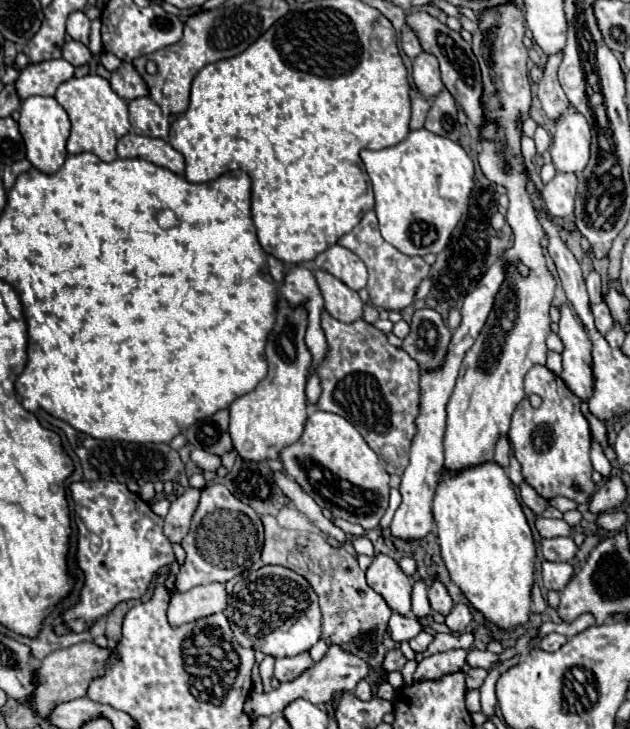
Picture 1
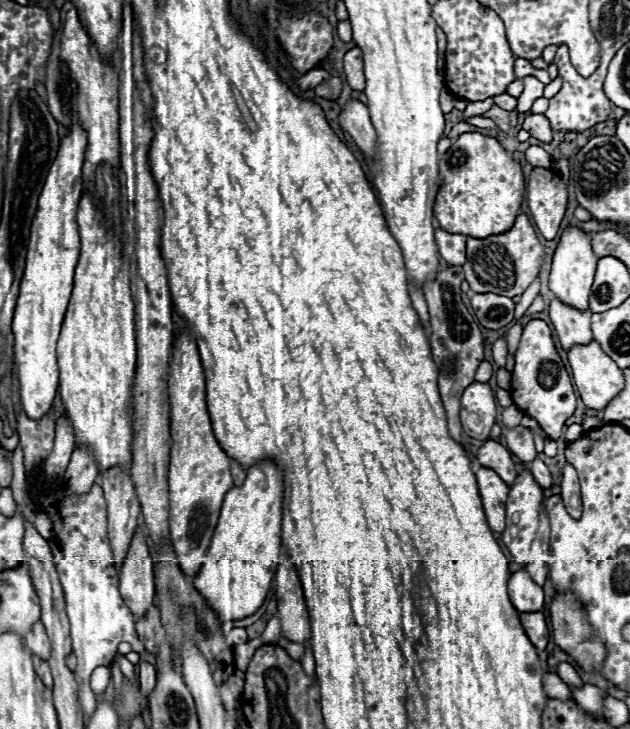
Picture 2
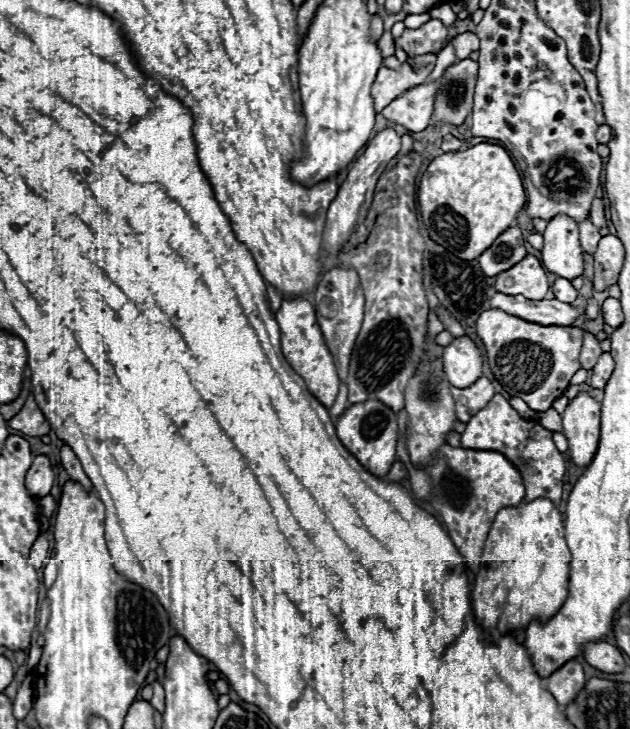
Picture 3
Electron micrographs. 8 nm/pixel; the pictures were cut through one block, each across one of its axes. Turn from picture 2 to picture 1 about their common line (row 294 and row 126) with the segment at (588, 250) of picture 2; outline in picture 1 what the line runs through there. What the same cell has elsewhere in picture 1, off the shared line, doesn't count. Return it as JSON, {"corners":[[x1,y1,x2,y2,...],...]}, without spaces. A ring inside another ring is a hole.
{"corners":[[570,106,554,122,554,138,550,146,552,164,558,172,578,174,586,168,590,158,590,128,584,116]]}

